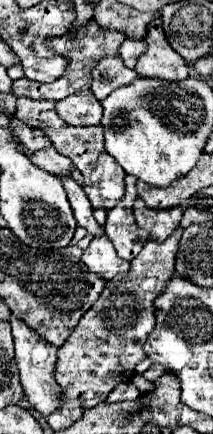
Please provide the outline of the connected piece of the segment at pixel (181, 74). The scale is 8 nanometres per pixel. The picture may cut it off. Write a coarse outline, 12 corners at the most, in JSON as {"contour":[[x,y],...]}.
{"contour":[[161,16],[147,26],[147,50],[139,56],[139,76],[181,81],[187,62],[173,48]]}

